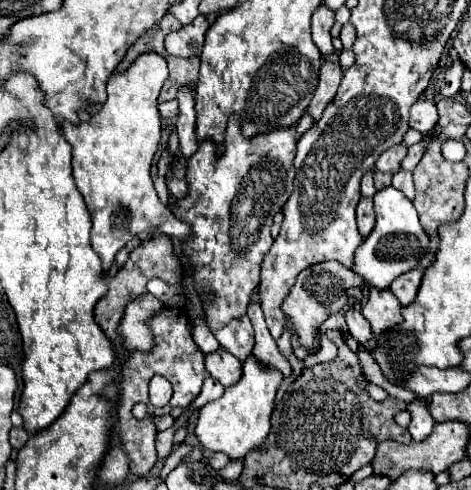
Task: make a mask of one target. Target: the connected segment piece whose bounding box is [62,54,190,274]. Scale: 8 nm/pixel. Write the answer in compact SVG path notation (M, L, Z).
M142 54L130 70L108 80L108 100L86 124L62 124L62 134L72 146L72 176L84 204L92 216L92 248L102 260L102 274L108 274L114 256L136 234L158 230L170 238L184 240L190 226L180 222L172 210L160 202L150 178L152 158L160 142L158 94L168 78L168 66L158 54Z

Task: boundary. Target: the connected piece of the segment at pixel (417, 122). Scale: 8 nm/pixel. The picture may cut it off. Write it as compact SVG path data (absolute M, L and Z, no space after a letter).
M418 100L410 108L410 128L428 134L436 126L436 122L438 122L438 112L432 100Z

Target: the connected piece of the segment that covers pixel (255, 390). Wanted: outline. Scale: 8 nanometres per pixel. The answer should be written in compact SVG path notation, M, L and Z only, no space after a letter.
M250 356L244 362L244 374L240 382L226 388L222 398L208 402L198 412L198 424L194 432L200 444L210 452L224 452L230 460L242 460L250 450L260 450L270 434L270 414L282 378L284 376L278 370L264 370L264 366Z

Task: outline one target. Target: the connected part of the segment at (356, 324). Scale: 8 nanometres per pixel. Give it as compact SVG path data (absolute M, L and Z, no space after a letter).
M350 308L350 310L346 310L344 316L346 316L346 322L348 322L348 330L350 330L350 334L352 334L360 344L364 344L364 342L368 342L368 340L372 338L370 324L368 324L368 320L362 316L360 310Z

